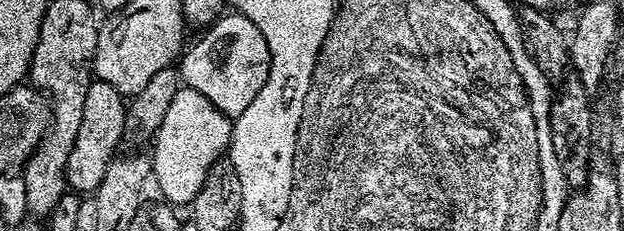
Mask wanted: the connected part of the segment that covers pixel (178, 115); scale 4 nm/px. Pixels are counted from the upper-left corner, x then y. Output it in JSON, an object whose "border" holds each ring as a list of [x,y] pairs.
{"border":[[[182,87],[177,91],[174,103],[170,103],[162,127],[156,129],[154,140],[156,146],[150,152],[151,176],[160,184],[165,202],[176,207],[187,206],[196,198],[210,167],[225,156],[232,144],[232,121],[204,95]]]}

